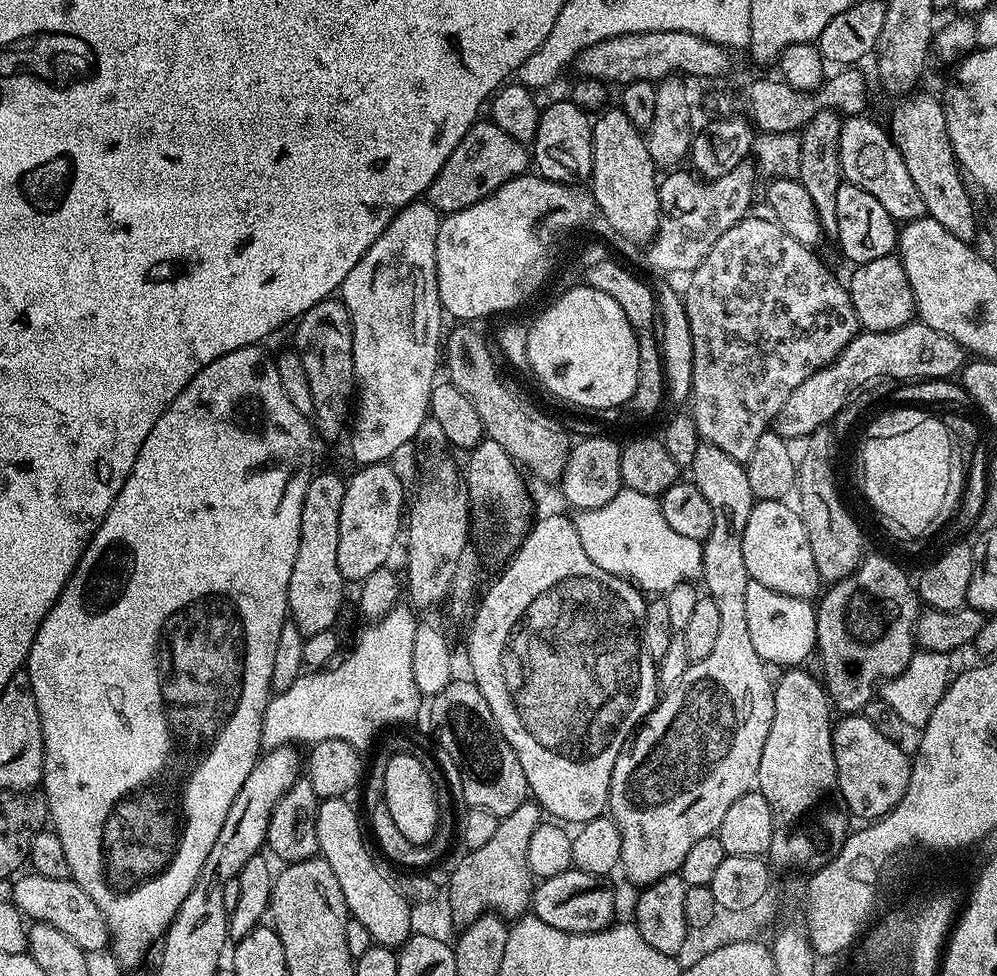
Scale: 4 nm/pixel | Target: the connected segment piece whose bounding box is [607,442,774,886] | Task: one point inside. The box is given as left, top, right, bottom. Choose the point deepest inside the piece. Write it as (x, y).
(697, 752)

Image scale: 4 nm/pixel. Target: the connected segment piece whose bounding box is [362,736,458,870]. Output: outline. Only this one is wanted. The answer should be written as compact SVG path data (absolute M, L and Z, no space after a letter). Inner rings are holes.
M392 736L388 740L388 749L377 747L375 749L376 757L373 758L372 764L370 760L370 767L366 772L366 779L363 781L362 789L364 788L364 804L366 807L372 811L372 820L376 823L376 844L378 847L384 851L384 856L388 860L393 860L396 864L401 864L401 869L404 870L424 870L427 864L432 864L436 859L439 858L440 855L443 854L444 851L447 850L448 847L451 846L452 840L454 844L454 829L458 824L458 816L457 813L452 813L452 796L454 800L454 788L448 785L448 780L444 777L444 772L440 769L440 764L435 760L434 757L431 756L428 752L423 752L422 749L419 748L418 745L415 744L412 740L407 740L404 736ZM394 752L405 752L406 754L410 754L414 758L418 758L418 762L422 762L422 766L426 766L426 770L430 774L430 782L434 786L434 794L436 795L436 801L438 802L438 814L440 815L440 825L436 828L436 833L434 834L434 838L428 844L411 844L406 838L402 838L402 834L398 834L398 826L394 826L394 818L390 818L390 814L384 808L384 775L386 774L386 762L388 761L390 753Z

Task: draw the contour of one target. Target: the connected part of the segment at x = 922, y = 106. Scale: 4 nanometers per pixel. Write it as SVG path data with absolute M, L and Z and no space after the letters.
M913 91L900 98L892 108L892 117L886 120L886 127L906 162L910 182L914 182L914 187L918 189L925 213L932 216L934 222L946 226L954 238L975 241L976 212L964 186L965 177L960 171L960 165L956 163L956 155L946 134L943 103L937 97L935 100L930 93L920 91Z

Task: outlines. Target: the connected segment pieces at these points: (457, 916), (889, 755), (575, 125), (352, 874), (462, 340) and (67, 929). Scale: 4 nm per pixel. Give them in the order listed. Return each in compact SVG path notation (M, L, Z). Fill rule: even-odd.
M526 802L514 810L514 814L503 817L497 823L494 835L486 846L478 846L465 851L464 857L456 864L452 877L448 880L446 899L456 926L474 922L485 914L495 914L501 918L519 918L529 911L532 902L534 877L526 850L530 837L542 823L542 809L535 802Z
M844 714L835 721L832 745L840 783L838 796L853 817L861 816L861 821L871 822L898 806L910 783L912 766L909 753L904 753L897 741L878 734L877 728L863 714Z
M568 98L554 101L548 109L545 107L540 114L536 137L530 142L530 156L534 161L535 171L547 180L574 185L587 181L592 174L592 120L589 113L574 106Z
M324 798L319 801L316 810L316 833L318 834L319 855L330 862L338 886L342 886L342 898L346 898L348 915L362 922L370 930L373 941L383 948L399 949L409 936L411 928L411 910L413 905L396 889L391 879L384 877L382 869L376 865L374 857L364 845L364 832L360 829L360 820L354 809L344 798Z
M456 327L460 328L446 336L447 379L474 404L478 418L482 418L485 437L498 442L498 446L502 446L502 450L506 450L506 454L510 454L517 465L524 467L525 464L538 479L559 481L570 447L570 439L564 433L563 426L551 420L546 413L536 408L527 408L498 377L488 376L488 372L495 370L496 364L492 361L492 352L487 342L472 329L475 327Z
M29 871L28 876L24 875L15 877L16 885L12 888L10 899L16 905L16 909L24 913L29 921L41 920L62 930L66 938L78 942L80 949L89 954L100 952L103 948L105 951L109 947L108 924L104 921L102 910L98 910L94 898L90 898L90 894L86 894L86 890L82 890L82 886L78 886L75 880L42 878L42 874L33 871Z

